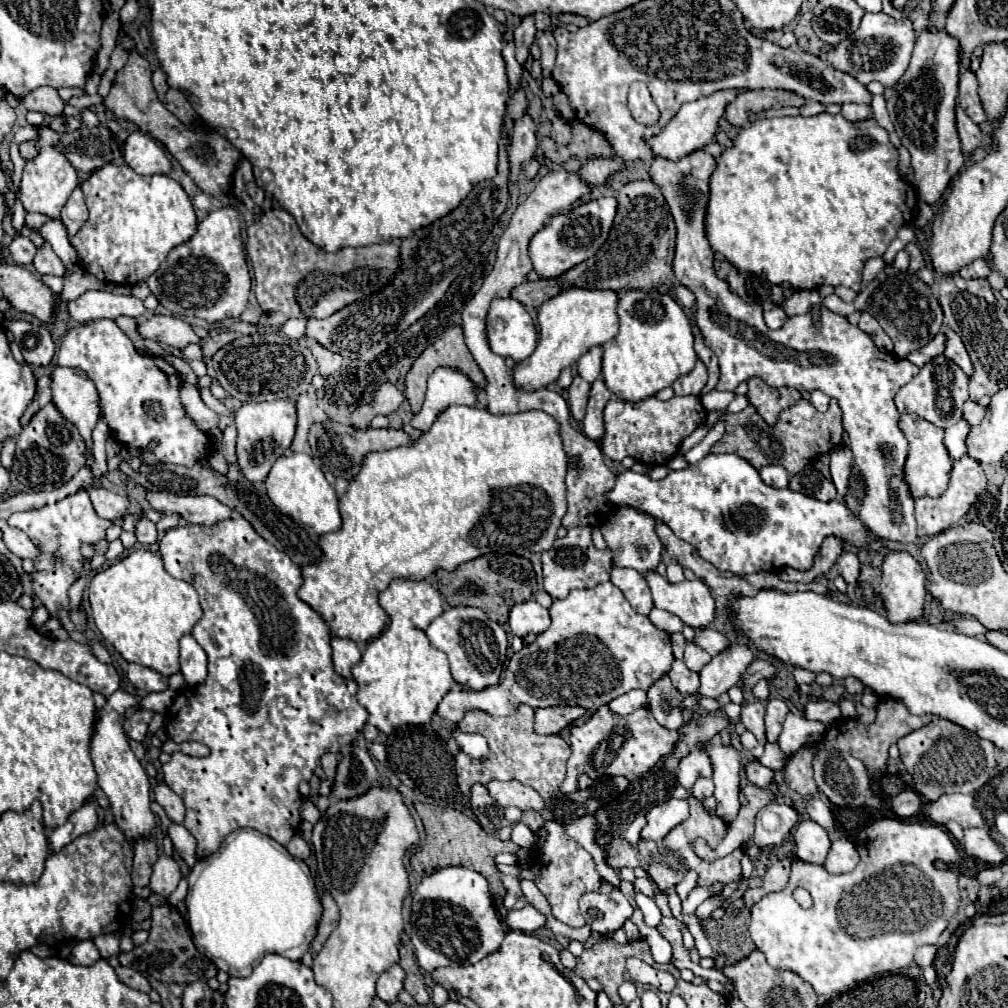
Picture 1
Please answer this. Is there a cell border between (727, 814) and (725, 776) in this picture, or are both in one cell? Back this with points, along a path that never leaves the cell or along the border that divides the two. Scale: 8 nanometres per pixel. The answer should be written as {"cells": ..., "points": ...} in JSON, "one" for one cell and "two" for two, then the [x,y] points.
{"cells":"one","points":[[728,802]]}

